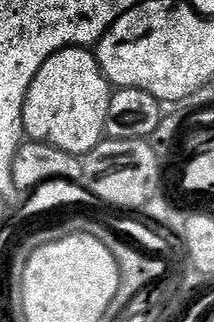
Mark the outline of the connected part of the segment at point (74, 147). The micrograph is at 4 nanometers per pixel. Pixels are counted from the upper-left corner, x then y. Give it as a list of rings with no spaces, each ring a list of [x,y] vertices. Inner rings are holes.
[[[85,46],[61,48],[35,74],[25,95],[21,115],[24,135],[31,140],[67,150],[78,158],[84,157],[101,143],[107,126],[107,106],[111,95],[109,79],[103,74],[96,55]]]

